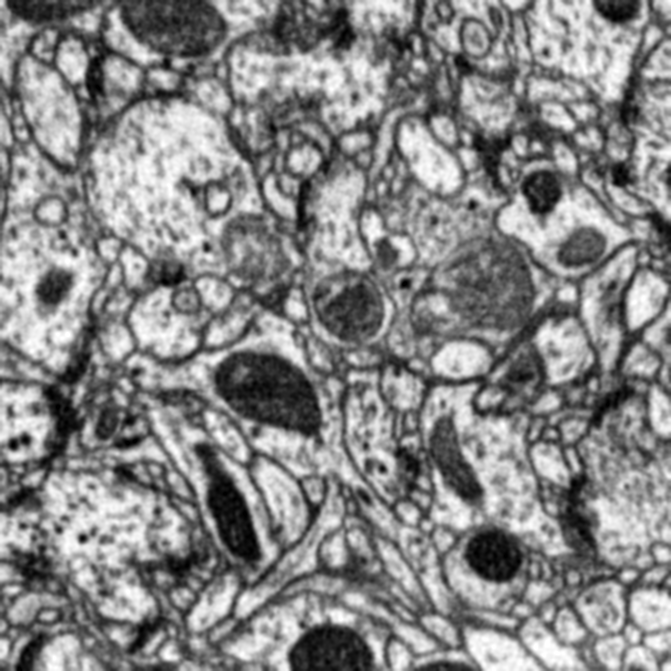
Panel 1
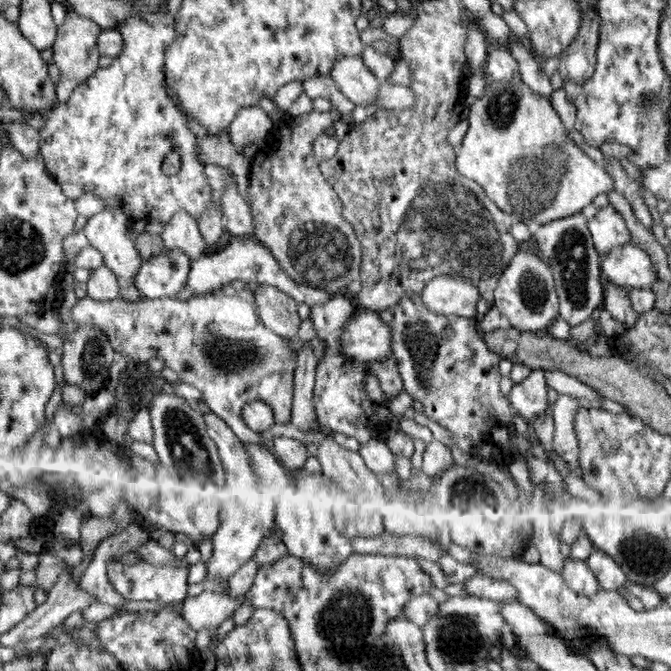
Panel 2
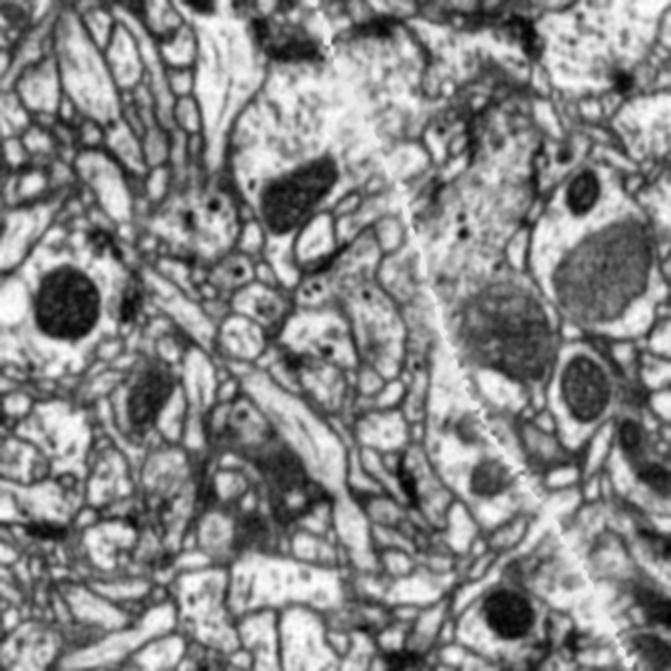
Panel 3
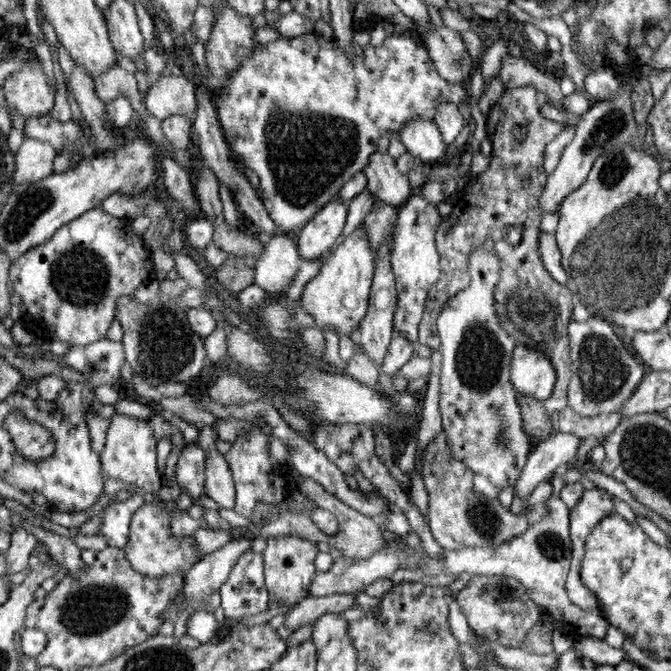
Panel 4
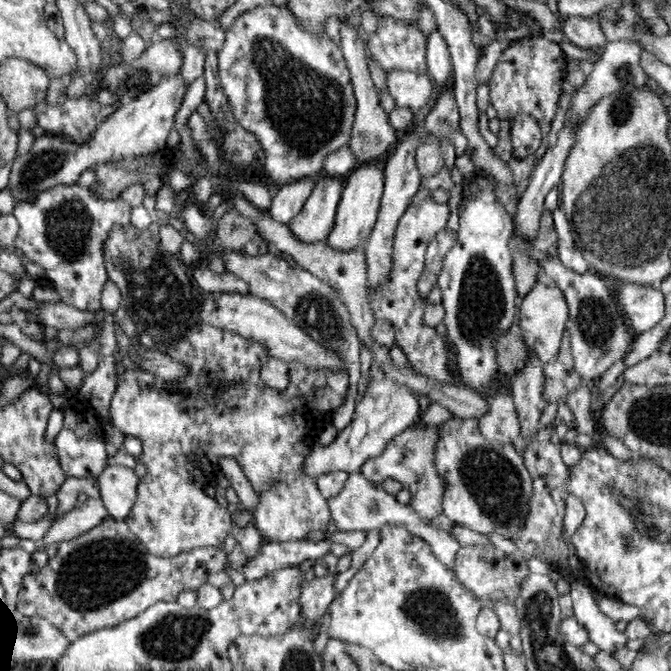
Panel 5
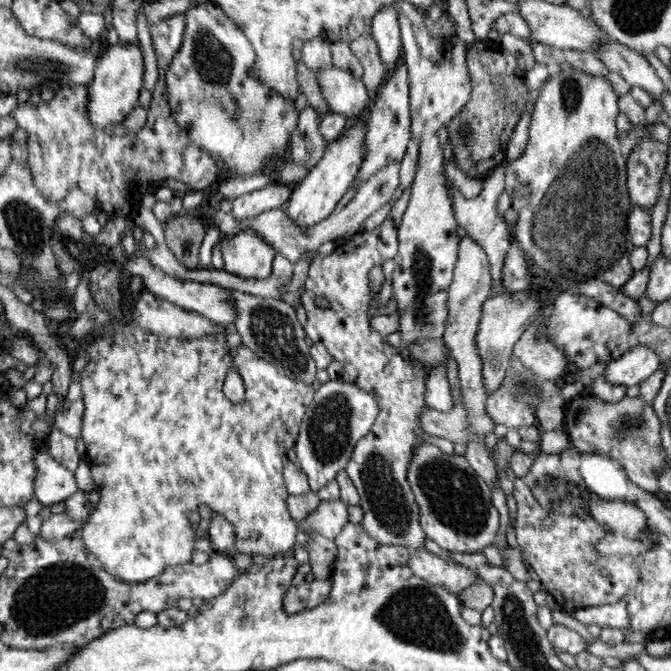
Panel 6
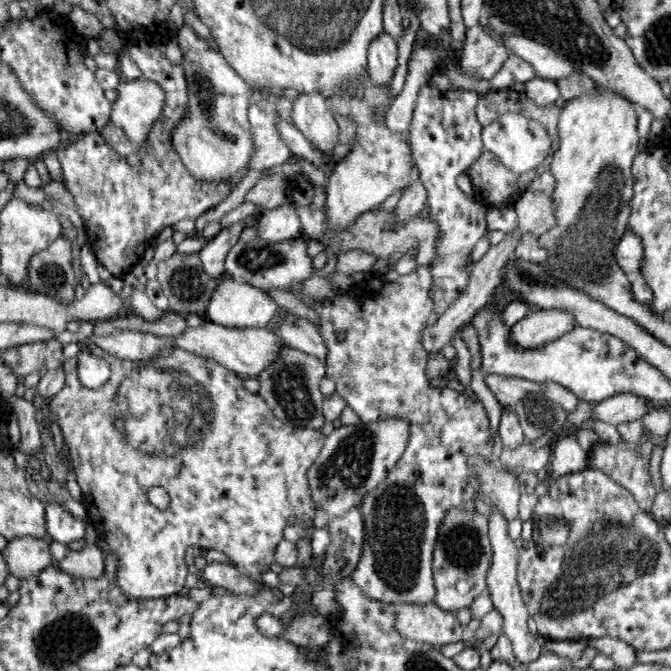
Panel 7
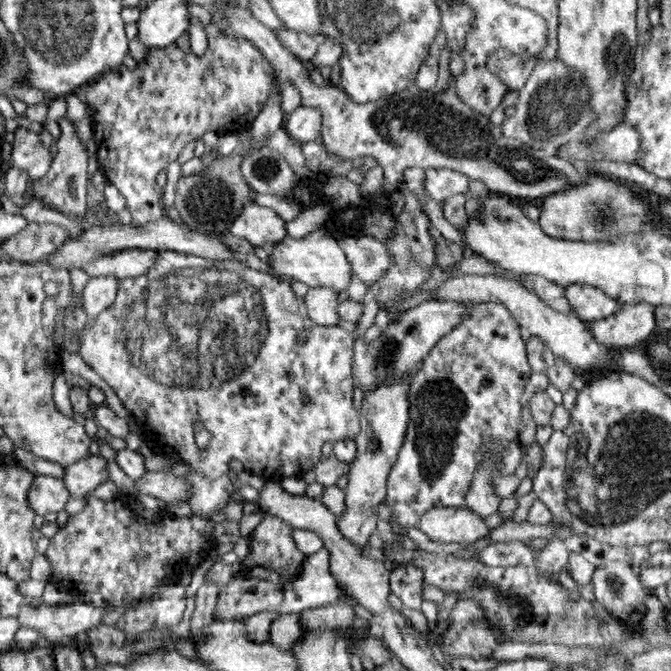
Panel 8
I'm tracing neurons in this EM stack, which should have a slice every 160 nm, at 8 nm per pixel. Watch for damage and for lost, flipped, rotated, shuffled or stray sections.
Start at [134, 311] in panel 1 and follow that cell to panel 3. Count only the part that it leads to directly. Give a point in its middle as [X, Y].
[242, 340]

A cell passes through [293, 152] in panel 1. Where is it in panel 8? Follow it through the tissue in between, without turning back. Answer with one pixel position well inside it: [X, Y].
[262, 227]

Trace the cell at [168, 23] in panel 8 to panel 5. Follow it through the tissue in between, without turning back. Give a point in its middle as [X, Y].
[137, 128]

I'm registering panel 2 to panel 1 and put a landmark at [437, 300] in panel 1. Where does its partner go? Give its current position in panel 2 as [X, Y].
[411, 241]

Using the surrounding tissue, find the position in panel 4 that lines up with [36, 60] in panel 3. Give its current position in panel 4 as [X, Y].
[43, 48]

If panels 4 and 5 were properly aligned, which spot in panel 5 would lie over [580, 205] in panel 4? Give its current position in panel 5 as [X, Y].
[579, 162]

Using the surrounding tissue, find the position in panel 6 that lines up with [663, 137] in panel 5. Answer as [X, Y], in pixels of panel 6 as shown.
[610, 140]

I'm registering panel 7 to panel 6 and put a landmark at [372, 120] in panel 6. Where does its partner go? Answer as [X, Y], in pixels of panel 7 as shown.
[377, 163]

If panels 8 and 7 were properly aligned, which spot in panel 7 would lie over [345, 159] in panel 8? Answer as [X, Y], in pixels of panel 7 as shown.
[327, 257]

